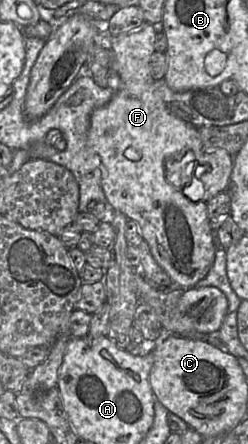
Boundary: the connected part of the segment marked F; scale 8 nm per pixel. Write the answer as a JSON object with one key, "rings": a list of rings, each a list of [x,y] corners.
{"rings":[[[144,23],[130,33],[112,37],[113,70],[120,78],[120,87],[106,105],[92,112],[88,143],[101,158],[101,185],[112,209],[137,223],[139,232],[149,245],[155,261],[176,287],[188,289],[195,287],[196,283],[207,275],[213,264],[216,252],[213,230],[207,215],[206,202],[191,201],[181,189],[173,186],[166,178],[165,161],[189,150],[201,152],[205,149],[198,129],[175,116],[156,93],[149,62],[155,52],[157,28],[158,26]]]}

